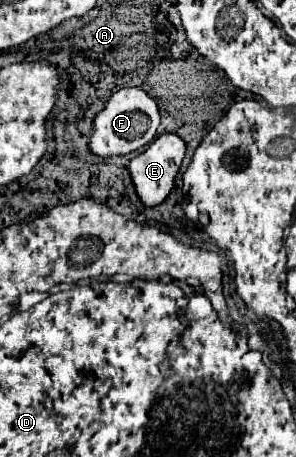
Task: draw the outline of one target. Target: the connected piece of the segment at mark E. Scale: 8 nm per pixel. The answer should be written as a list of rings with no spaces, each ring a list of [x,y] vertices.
[[[162,134],[142,154],[138,154],[130,162],[132,182],[136,186],[136,192],[138,192],[140,200],[144,202],[144,206],[158,206],[160,202],[166,200],[166,196],[170,194],[170,190],[174,188],[176,174],[180,170],[180,164],[184,160],[184,156],[186,156],[186,142],[180,136]]]

